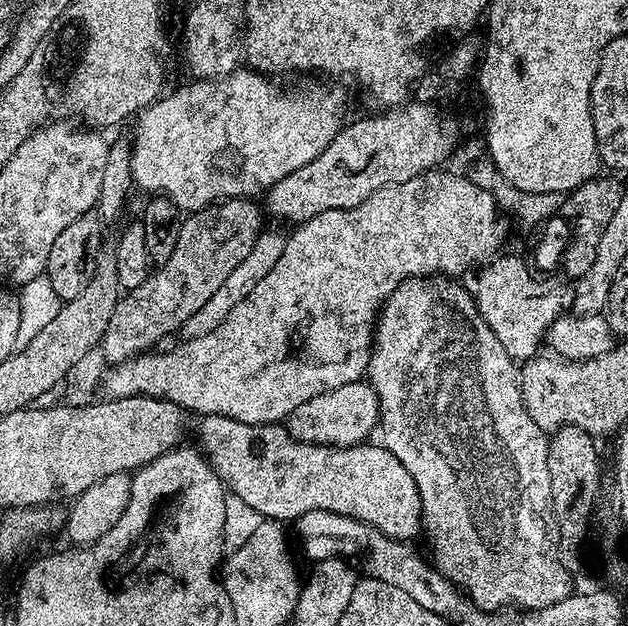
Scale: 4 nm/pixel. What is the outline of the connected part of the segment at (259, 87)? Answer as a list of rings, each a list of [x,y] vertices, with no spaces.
[[[236,68],[231,73],[217,78],[188,81],[188,86],[183,86],[180,90],[173,91],[172,94],[164,93],[156,98],[151,105],[138,111],[137,117],[134,119],[134,122],[136,121],[135,138],[133,137],[131,142],[131,181],[136,187],[140,186],[141,189],[148,190],[147,194],[151,196],[163,195],[180,211],[197,211],[228,198],[250,199],[252,196],[258,196],[259,193],[262,195],[270,190],[273,184],[277,184],[277,180],[285,180],[285,176],[289,176],[289,172],[297,172],[301,168],[305,168],[305,164],[309,164],[309,160],[321,156],[321,152],[325,152],[325,148],[329,148],[331,141],[339,135],[345,125],[343,113],[347,110],[347,94],[341,87],[326,86],[323,82],[311,82],[308,86],[295,86],[292,90],[282,90],[281,87],[274,86],[267,79],[270,77],[266,73],[254,68],[246,69]]]

